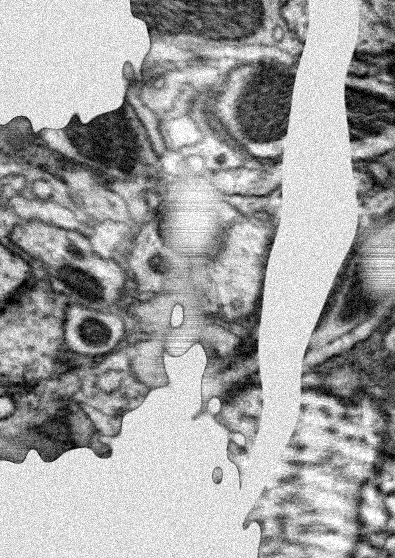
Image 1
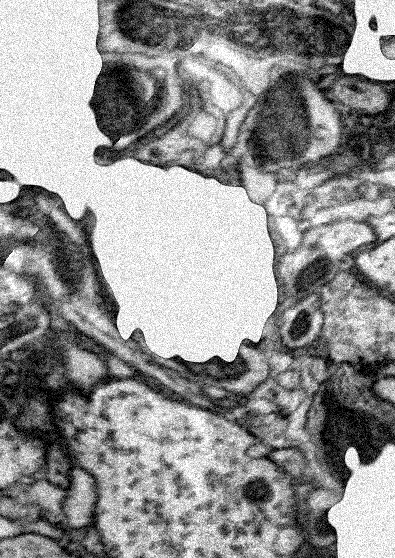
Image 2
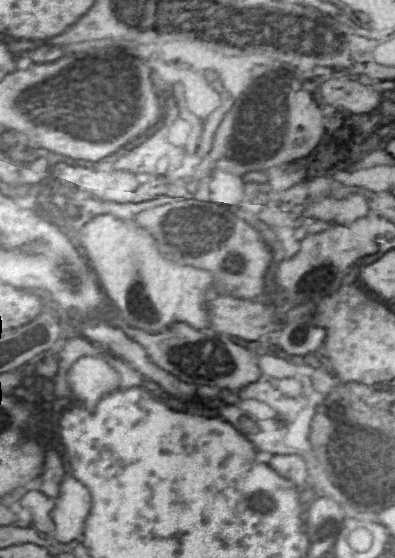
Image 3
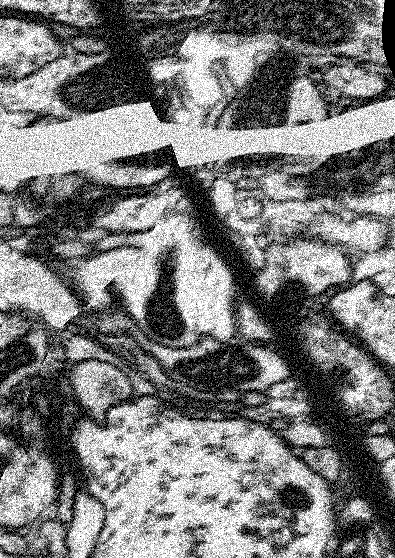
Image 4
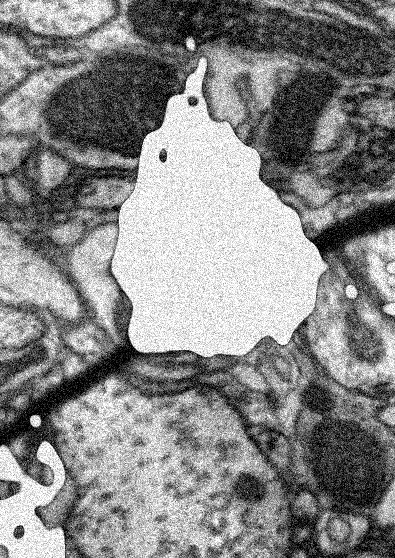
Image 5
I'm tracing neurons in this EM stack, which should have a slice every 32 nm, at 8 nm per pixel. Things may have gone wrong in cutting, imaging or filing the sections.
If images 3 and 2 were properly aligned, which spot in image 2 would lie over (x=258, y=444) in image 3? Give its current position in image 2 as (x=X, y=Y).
(x=260, y=438)

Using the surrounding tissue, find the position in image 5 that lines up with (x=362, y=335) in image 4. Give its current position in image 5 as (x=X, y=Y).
(x=370, y=279)

